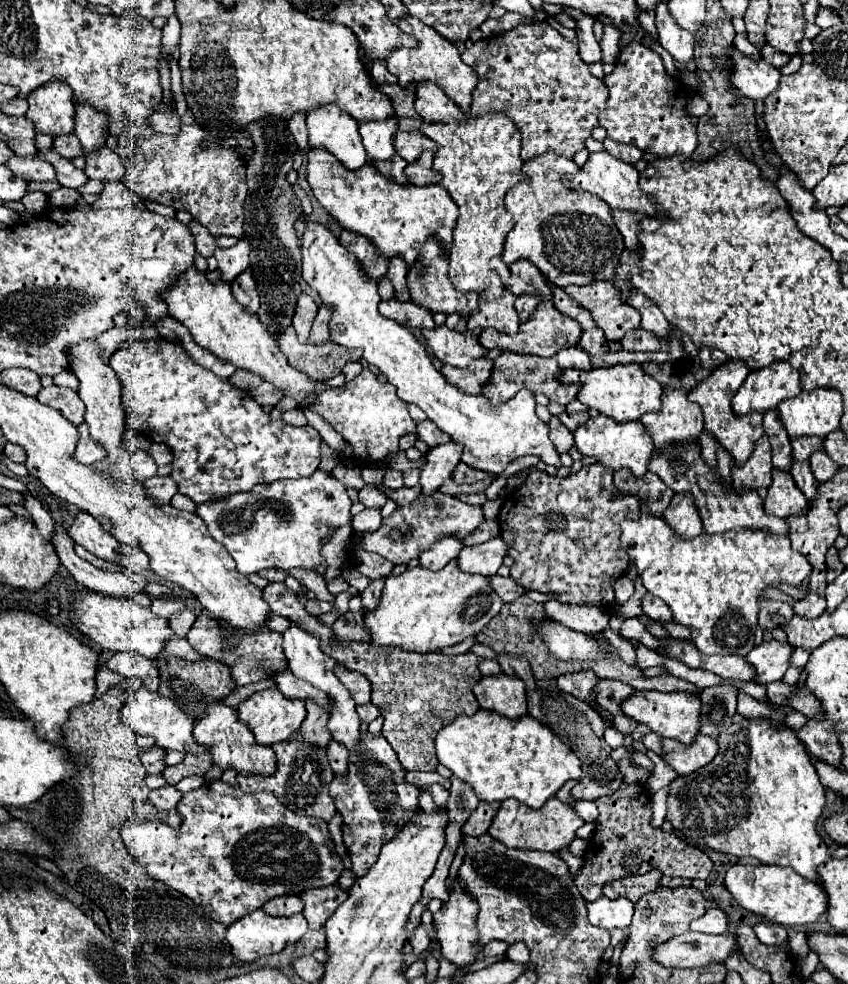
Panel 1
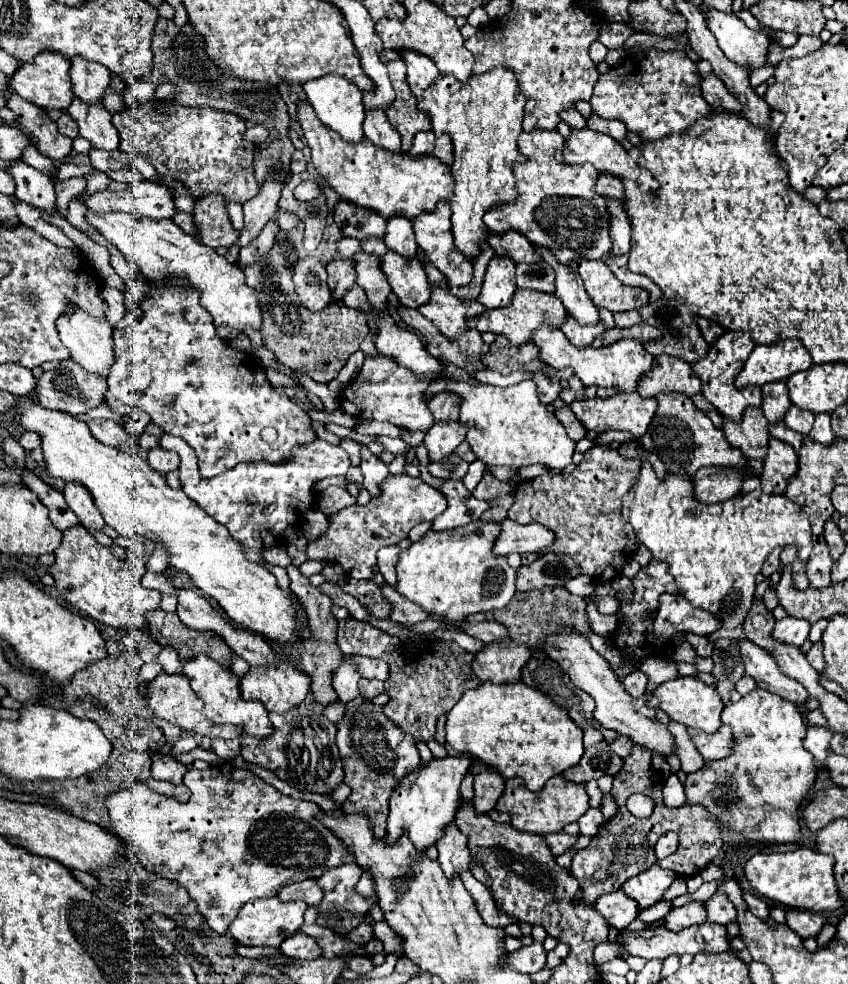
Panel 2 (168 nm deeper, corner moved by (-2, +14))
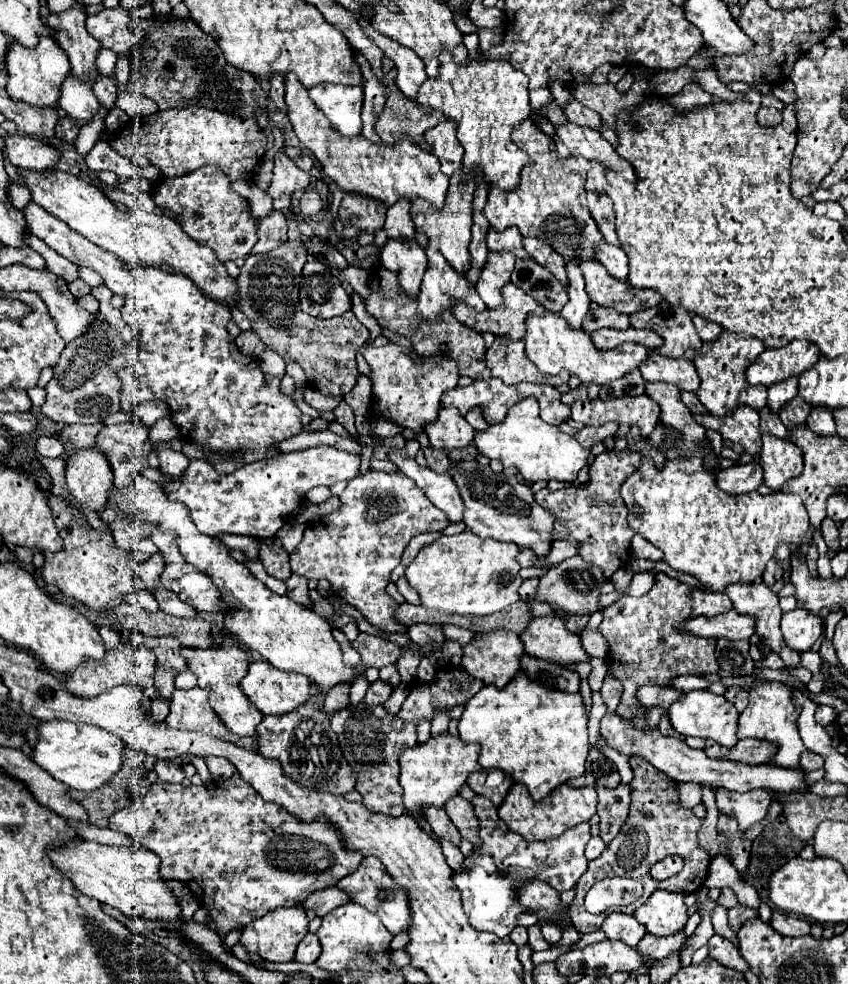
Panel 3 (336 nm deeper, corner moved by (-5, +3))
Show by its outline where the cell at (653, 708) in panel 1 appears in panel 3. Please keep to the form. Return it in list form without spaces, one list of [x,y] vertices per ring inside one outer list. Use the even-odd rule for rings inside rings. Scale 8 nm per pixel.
[[[693,690],[693,692],[683,694],[675,704],[671,704],[669,718],[671,718],[673,728],[683,736],[713,738],[721,746],[735,746],[739,742],[739,738],[737,738],[739,712],[735,710],[733,702],[725,700],[723,696],[713,694],[709,690]]]

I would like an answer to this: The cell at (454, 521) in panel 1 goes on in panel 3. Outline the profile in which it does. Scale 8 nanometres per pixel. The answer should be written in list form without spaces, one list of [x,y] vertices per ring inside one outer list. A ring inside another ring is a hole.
[[[367,470],[365,474],[359,472],[353,480],[349,480],[347,492],[343,492],[339,500],[341,500],[341,506],[337,510],[333,510],[319,522],[309,524],[305,528],[301,544],[289,554],[291,570],[299,576],[305,576],[307,580],[311,578],[329,580],[331,590],[335,592],[337,598],[341,598],[349,606],[355,606],[369,624],[381,628],[383,632],[391,632],[391,634],[407,632],[407,628],[399,624],[399,620],[393,614],[397,608],[397,602],[385,592],[389,584],[389,576],[393,568],[401,562],[401,554],[407,548],[409,540],[423,532],[447,528],[451,524],[447,514],[435,508],[425,496],[425,492],[403,472],[393,472],[393,474],[377,472],[377,470]]]

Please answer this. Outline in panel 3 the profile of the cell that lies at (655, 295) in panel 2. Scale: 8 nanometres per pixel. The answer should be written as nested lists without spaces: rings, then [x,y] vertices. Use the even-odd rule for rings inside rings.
[[[601,240],[595,248],[597,260],[611,272],[611,276],[615,276],[617,280],[627,280],[627,256],[619,246],[613,246],[605,240]]]

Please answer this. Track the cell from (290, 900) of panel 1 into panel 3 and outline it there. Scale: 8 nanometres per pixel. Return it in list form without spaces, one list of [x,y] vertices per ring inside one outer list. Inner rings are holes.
[[[333,886],[333,888],[325,888],[323,892],[313,892],[307,898],[307,902],[303,902],[303,906],[305,906],[305,910],[313,910],[317,916],[323,918],[331,910],[335,910],[335,908],[347,904],[347,902],[351,902],[347,892],[343,892],[337,886]]]

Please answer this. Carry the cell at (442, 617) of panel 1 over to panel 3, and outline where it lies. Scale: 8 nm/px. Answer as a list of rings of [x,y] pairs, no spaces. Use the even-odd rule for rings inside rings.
[[[469,528],[455,536],[441,536],[431,546],[425,546],[419,556],[407,566],[407,580],[409,584],[419,592],[421,606],[453,612],[453,614],[473,614],[473,616],[487,616],[501,612],[503,608],[519,602],[519,586],[521,586],[521,564],[515,560],[519,554],[519,548],[513,542],[501,542],[493,538],[479,538]]]

